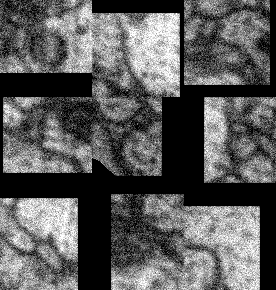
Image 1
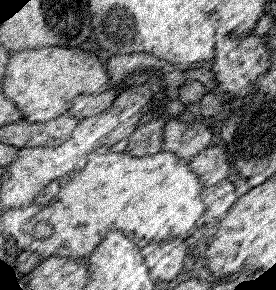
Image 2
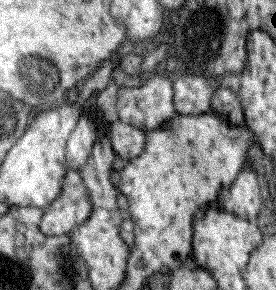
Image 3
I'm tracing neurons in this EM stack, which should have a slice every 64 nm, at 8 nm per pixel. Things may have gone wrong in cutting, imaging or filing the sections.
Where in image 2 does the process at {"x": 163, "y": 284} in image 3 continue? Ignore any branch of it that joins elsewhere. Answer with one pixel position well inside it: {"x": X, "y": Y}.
{"x": 28, "y": 263}

